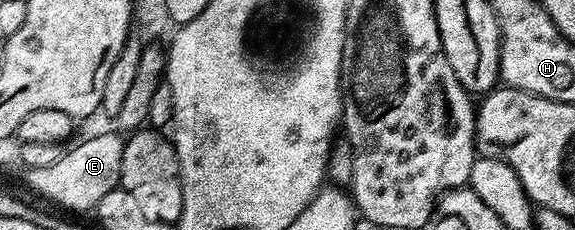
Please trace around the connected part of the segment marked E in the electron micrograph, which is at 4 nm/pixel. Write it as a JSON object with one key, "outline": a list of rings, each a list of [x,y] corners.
{"outline":[[[115,131],[92,136],[69,151],[63,151],[58,160],[44,168],[27,169],[27,184],[40,195],[58,205],[76,212],[93,211],[98,200],[117,189],[120,181],[122,152],[125,139]]]}

